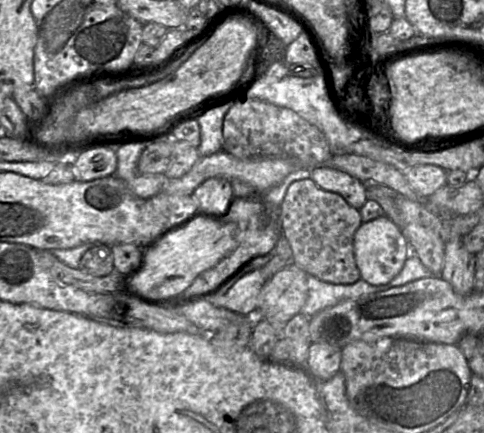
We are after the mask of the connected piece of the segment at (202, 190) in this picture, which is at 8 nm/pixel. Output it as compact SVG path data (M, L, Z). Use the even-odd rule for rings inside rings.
M212 177L202 182L193 192L199 210L197 214L206 217L225 219L226 213L234 198L231 181Z

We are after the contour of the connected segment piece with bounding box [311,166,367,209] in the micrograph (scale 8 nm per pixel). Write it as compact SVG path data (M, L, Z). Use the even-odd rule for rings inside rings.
M317 166L312 169L311 179L323 190L341 195L356 209L360 209L367 201L363 182L346 172L328 166Z

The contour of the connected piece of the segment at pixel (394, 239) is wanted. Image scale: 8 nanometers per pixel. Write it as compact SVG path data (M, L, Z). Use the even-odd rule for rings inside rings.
M386 215L360 225L354 234L353 249L361 278L372 285L389 283L400 273L410 255L410 245L403 231Z

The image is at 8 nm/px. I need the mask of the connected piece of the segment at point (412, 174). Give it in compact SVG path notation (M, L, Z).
M433 164L417 165L402 172L411 187L424 197L447 184L447 171Z

